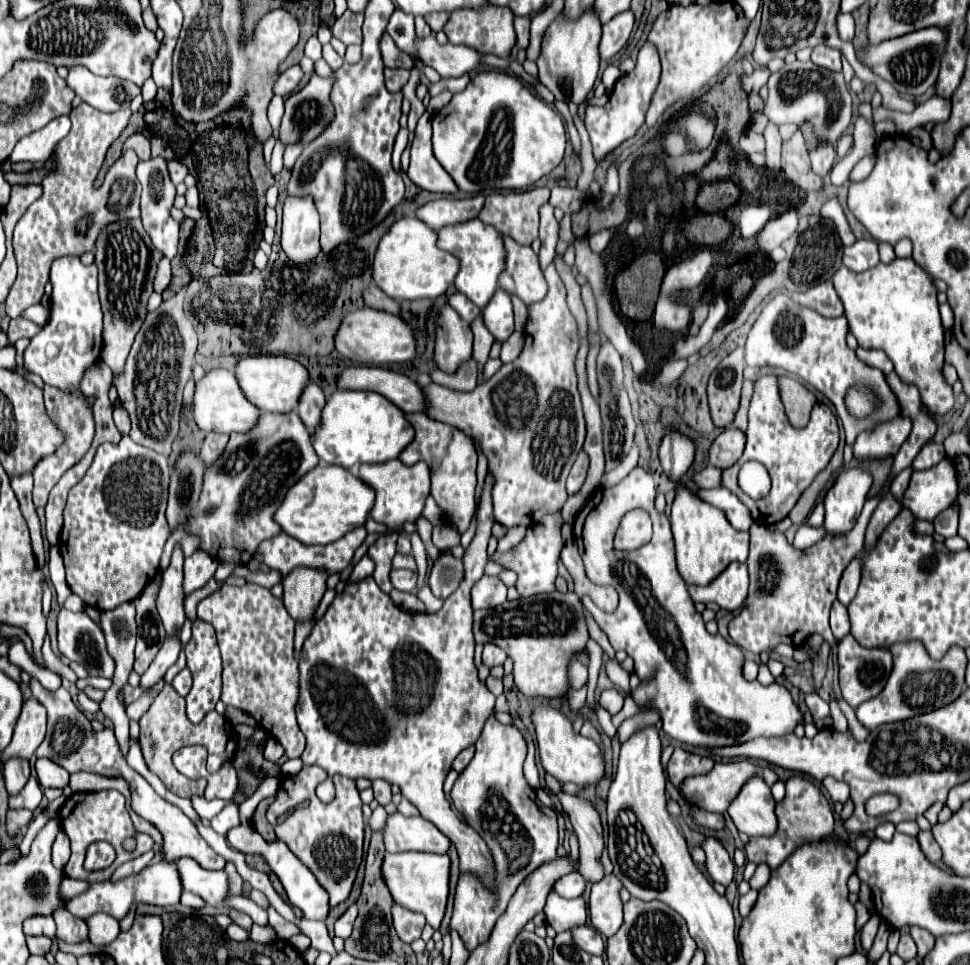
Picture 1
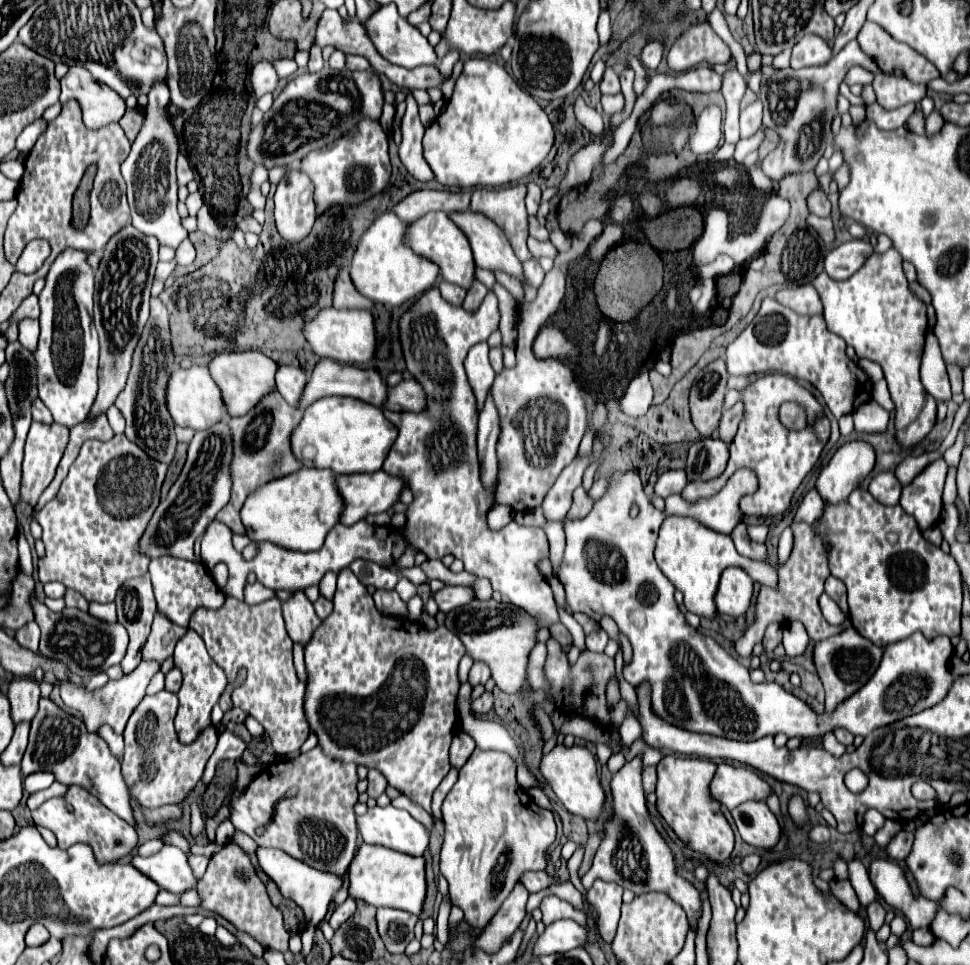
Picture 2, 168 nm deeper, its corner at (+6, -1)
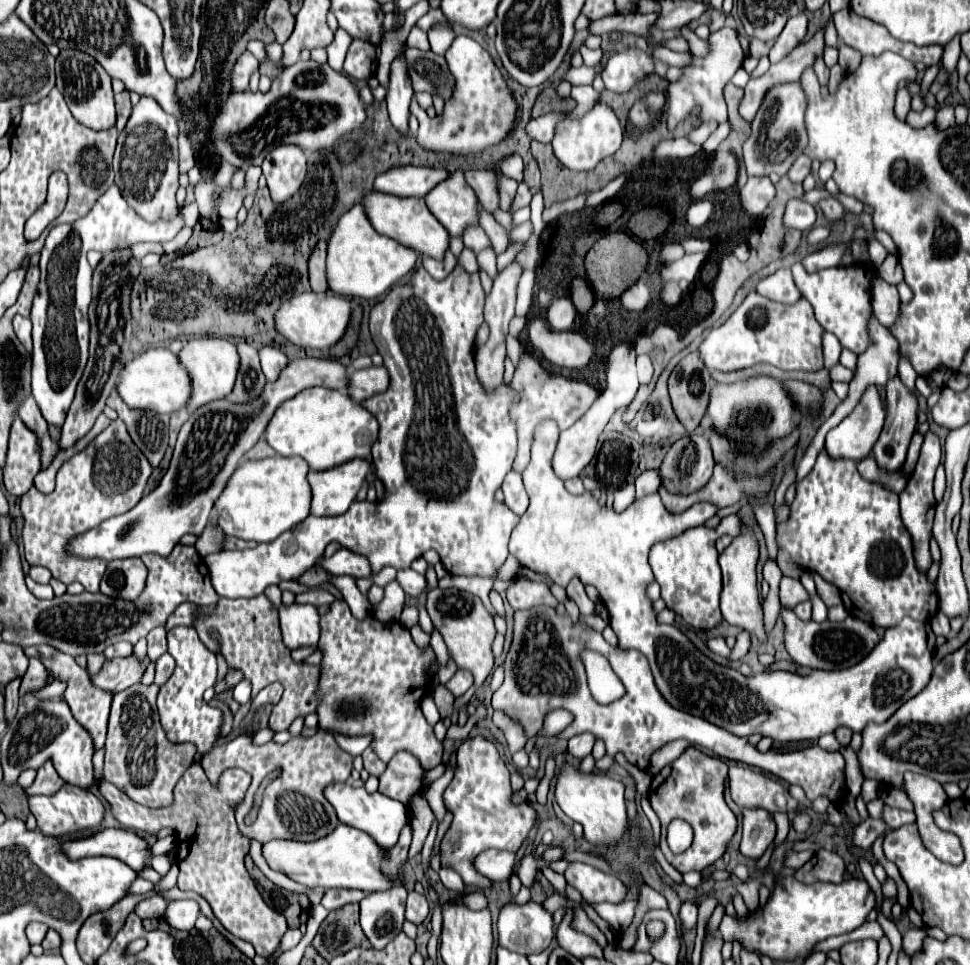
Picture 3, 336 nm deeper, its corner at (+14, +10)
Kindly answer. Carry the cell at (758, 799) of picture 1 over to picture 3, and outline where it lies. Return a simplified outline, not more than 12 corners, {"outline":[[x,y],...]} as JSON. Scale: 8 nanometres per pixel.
{"outline":[[744,809],[740,853],[760,859],[776,835],[772,815]]}

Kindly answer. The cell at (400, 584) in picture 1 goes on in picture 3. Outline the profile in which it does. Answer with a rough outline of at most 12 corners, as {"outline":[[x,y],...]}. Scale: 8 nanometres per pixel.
{"outline":[[338,549],[316,567],[330,575],[372,577],[362,555]]}

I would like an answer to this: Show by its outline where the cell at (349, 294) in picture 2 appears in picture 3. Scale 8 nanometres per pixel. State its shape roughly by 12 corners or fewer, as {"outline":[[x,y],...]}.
{"outline":[[320,239],[308,259],[314,293],[326,293],[326,241]]}

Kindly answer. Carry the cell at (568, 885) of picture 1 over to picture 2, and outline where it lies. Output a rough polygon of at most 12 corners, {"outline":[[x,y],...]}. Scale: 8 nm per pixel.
{"outline":[[526,872],[520,880],[530,892],[560,884],[556,874]]}

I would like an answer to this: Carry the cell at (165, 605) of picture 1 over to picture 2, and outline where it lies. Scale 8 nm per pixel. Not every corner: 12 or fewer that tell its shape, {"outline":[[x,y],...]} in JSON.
{"outline":[[158,612],[142,658],[164,662],[187,628]]}

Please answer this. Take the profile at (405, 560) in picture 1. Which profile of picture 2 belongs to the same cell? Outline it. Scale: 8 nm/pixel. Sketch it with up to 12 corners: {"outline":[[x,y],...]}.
{"outline":[[400,578],[396,592],[404,602],[416,594],[408,578]]}

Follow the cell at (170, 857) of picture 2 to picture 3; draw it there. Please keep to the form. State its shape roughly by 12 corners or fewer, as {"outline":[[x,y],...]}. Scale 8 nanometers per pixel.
{"outline":[[102,829],[62,843],[68,859],[108,855],[134,871],[148,843],[128,829]]}

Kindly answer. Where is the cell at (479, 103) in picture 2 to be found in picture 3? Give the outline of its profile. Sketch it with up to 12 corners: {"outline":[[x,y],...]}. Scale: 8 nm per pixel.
{"outline":[[474,39],[444,57],[456,87],[430,119],[415,97],[418,143],[474,153],[514,127],[514,101]]}

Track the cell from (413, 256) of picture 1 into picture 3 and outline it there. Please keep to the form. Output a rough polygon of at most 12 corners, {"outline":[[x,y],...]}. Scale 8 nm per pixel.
{"outline":[[354,205],[328,239],[328,289],[376,299],[416,251]]}

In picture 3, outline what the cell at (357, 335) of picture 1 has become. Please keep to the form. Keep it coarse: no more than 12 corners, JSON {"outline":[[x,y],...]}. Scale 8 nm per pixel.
{"outline":[[308,291],[274,325],[298,347],[328,351],[344,335],[348,299]]}

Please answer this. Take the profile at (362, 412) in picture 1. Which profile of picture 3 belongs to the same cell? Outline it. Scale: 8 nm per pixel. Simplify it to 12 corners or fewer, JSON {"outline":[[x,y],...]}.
{"outline":[[304,389],[264,433],[310,471],[370,459],[378,421],[346,391]]}

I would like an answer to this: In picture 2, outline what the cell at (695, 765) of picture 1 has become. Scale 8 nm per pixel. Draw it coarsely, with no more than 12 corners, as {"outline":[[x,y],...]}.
{"outline":[[658,762],[658,812],[692,850],[730,858],[734,832],[708,796],[716,762]]}

